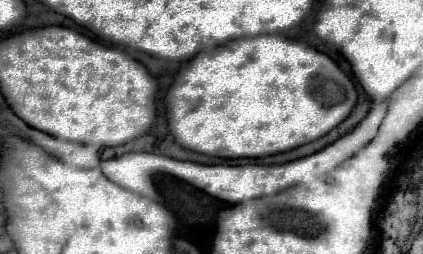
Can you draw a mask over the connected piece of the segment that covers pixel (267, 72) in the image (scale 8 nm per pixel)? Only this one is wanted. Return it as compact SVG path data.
M265 35L227 41L217 49L193 57L177 73L165 105L171 135L181 147L223 159L259 159L291 151L327 135L351 115L357 105L357 91L353 81L329 55L285 35Z

